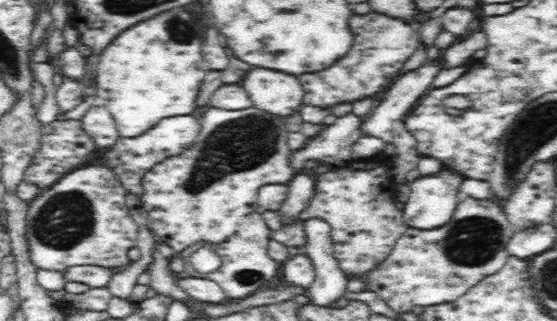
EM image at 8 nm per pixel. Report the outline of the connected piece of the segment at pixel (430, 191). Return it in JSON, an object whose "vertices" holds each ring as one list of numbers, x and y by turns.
{"vertices":[[444,168,438,175,421,176,417,180,410,181,408,201,404,203,404,209,401,210,404,225,408,228,430,231,447,224,452,219,454,210,461,199,457,187,462,181,464,181,464,176]]}

